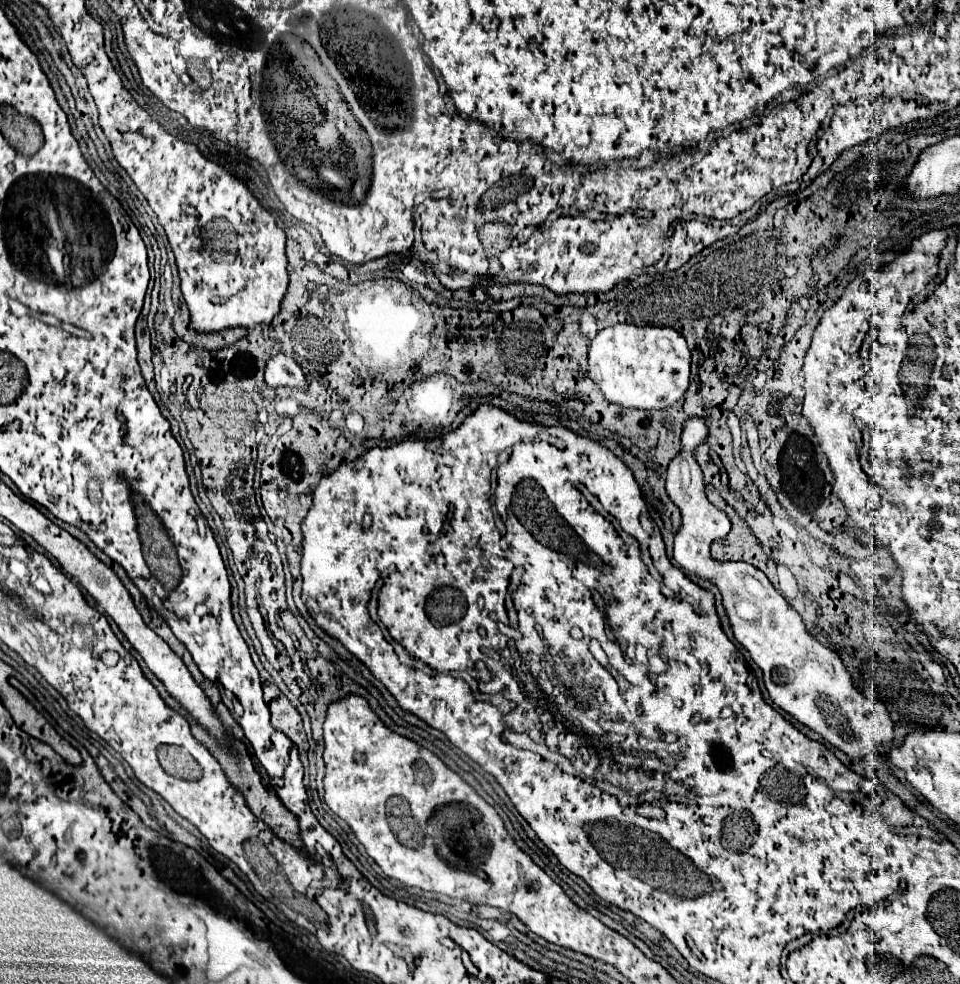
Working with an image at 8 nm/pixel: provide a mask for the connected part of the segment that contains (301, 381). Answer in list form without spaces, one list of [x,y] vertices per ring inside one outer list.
[[[277,353],[267,359],[265,365],[265,383],[269,387],[279,387],[279,385],[289,385],[289,387],[305,387],[305,375],[301,367],[287,355]]]

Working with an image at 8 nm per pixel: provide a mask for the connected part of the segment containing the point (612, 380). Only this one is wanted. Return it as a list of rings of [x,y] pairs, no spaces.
[[[623,323],[605,327],[591,341],[589,377],[611,403],[627,409],[667,409],[689,387],[689,361],[689,347],[675,329]]]

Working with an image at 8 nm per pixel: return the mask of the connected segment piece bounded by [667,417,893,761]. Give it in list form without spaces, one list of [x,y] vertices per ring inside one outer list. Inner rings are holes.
[[[691,417],[685,421],[681,437],[683,449],[667,469],[667,493],[683,515],[681,529],[675,535],[675,561],[685,571],[709,579],[719,587],[733,633],[761,667],[773,703],[853,761],[869,759],[875,747],[893,741],[893,721],[887,707],[855,689],[843,661],[835,657],[835,651],[829,651],[811,637],[799,613],[769,583],[763,571],[749,563],[719,563],[709,553],[711,543],[721,539],[725,535],[723,531],[731,531],[731,521],[721,509],[707,501],[703,473],[693,457],[695,447],[707,439],[707,433],[705,419]]]

